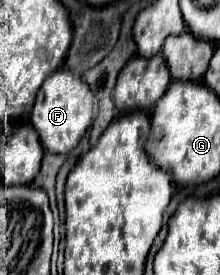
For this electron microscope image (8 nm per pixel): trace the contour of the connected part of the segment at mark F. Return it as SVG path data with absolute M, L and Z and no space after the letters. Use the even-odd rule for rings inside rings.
M59 67L45 83L41 85L41 91L37 93L35 107L31 113L31 123L37 127L41 145L51 153L69 153L85 135L95 115L95 97L93 91L89 91L89 85L67 67Z

